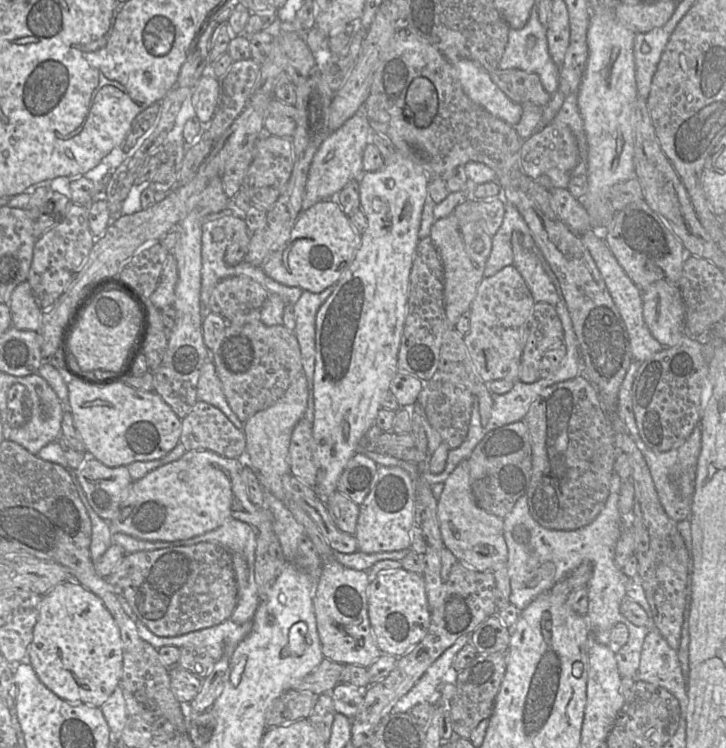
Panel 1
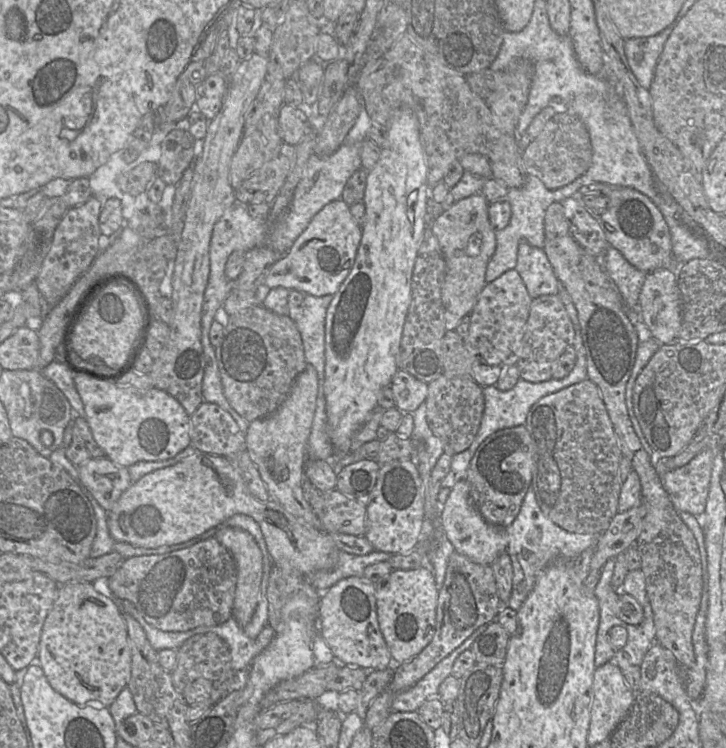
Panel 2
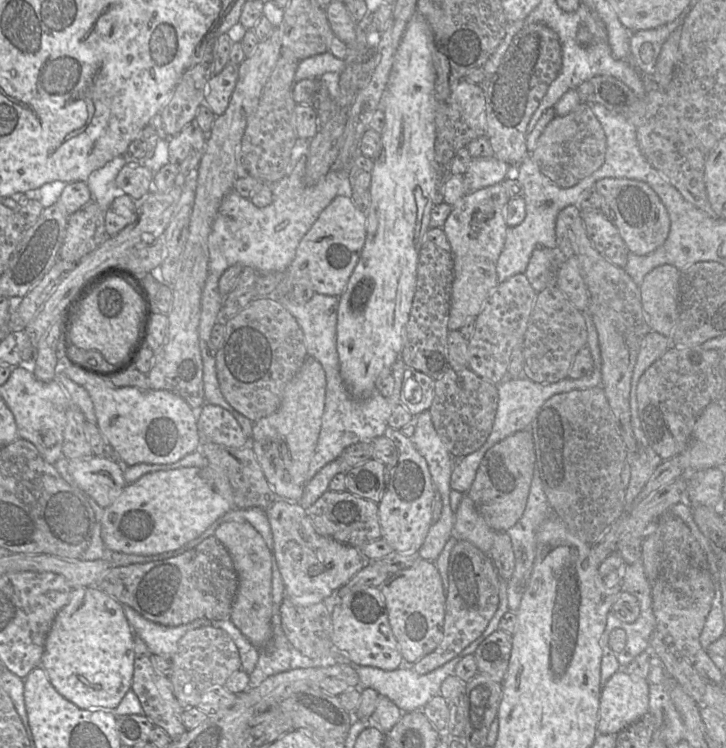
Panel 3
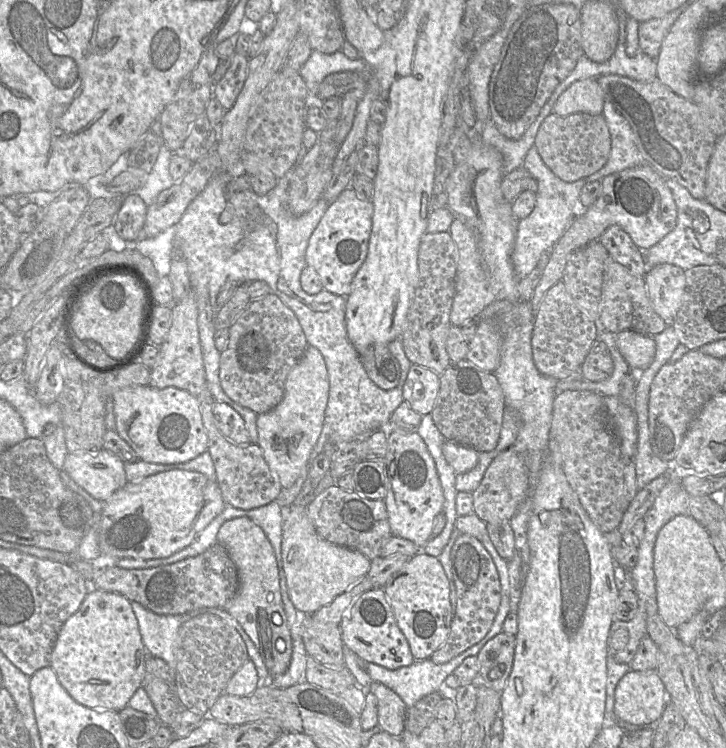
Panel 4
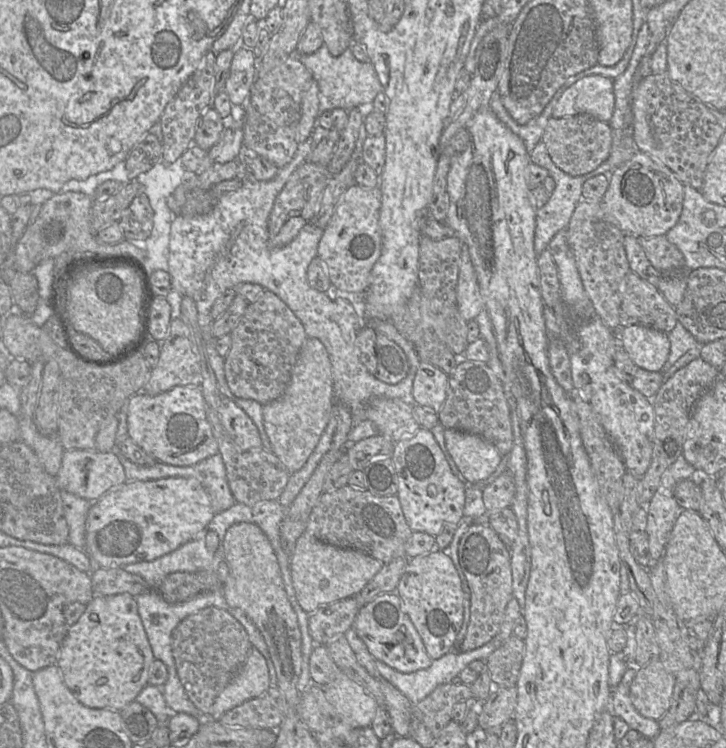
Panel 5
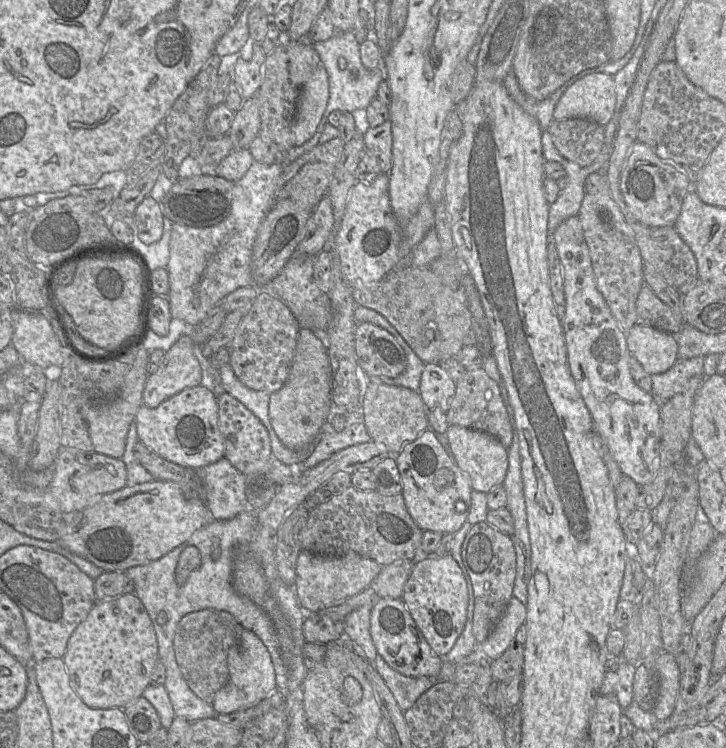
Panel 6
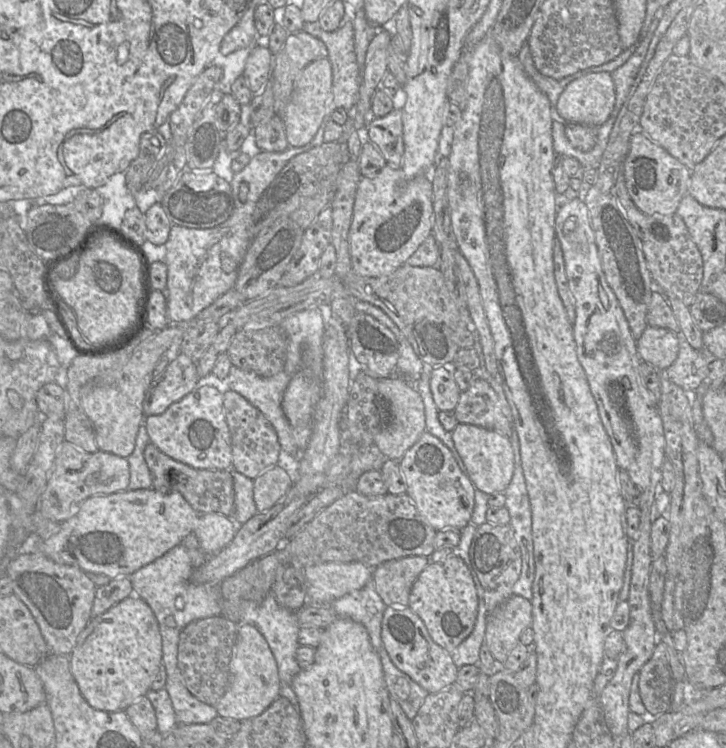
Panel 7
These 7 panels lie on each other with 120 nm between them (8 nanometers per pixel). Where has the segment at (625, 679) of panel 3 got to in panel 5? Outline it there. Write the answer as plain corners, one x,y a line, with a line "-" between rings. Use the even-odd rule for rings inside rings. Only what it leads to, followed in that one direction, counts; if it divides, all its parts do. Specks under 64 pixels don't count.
660,660
639,669
629,695
635,709
644,717
659,721
669,710
676,679

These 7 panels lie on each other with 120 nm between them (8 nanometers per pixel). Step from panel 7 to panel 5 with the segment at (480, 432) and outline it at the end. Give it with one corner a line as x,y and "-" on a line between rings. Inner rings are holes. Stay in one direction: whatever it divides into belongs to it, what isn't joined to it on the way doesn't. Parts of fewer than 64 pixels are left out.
444,428
443,436
447,451
468,483
485,480
502,461
495,446
477,435

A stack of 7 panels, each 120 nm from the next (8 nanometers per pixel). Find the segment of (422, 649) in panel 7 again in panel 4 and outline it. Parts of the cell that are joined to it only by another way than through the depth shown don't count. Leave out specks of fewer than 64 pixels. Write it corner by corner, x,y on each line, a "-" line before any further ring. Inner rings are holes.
373,588
361,594
344,613
339,628
344,646
367,663
396,670
415,661
382,588

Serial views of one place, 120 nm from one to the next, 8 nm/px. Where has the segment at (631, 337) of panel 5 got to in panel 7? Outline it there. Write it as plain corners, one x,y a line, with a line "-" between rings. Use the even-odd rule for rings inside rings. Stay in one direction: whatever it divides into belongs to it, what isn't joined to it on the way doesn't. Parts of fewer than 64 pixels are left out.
648,326
636,340
637,353
642,362
662,372
677,359
680,337
681,333
676,334
668,329

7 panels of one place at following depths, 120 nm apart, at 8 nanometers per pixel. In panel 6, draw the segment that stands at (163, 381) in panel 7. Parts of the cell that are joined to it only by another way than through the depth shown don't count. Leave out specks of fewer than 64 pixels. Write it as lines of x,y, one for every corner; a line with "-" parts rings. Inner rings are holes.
182,335
164,353
158,368
148,375
143,404
155,408
183,389
200,385
202,369
197,358
200,347
193,343
190,336

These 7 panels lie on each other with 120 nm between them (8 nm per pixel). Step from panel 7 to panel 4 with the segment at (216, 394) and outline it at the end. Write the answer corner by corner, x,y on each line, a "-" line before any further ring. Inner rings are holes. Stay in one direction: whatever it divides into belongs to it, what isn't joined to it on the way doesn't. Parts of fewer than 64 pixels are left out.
130,386
111,396
116,432
135,451
138,460
156,464
188,462
208,449
208,437
203,425
200,402
189,392
166,387

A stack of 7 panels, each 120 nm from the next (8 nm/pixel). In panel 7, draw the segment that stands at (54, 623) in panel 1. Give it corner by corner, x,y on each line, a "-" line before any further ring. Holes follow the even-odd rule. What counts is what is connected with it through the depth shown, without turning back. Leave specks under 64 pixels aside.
131,595
103,614
90,619
79,634
69,655
70,670
87,703
96,710
116,712
125,709
151,690
151,683
162,664
162,638
158,621
150,606

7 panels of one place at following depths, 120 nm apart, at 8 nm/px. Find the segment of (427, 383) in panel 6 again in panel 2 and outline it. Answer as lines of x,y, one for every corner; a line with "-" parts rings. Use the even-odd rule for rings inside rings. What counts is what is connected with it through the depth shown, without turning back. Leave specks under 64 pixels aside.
398,369
391,381
395,407
402,413
413,413
426,401
428,384
403,369

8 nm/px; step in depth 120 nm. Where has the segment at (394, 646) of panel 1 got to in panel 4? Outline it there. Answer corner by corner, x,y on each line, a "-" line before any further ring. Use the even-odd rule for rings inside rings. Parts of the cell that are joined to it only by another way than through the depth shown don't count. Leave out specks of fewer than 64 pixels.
419,551
389,579
383,591
415,661
429,659
446,642
453,617
449,581
438,557

